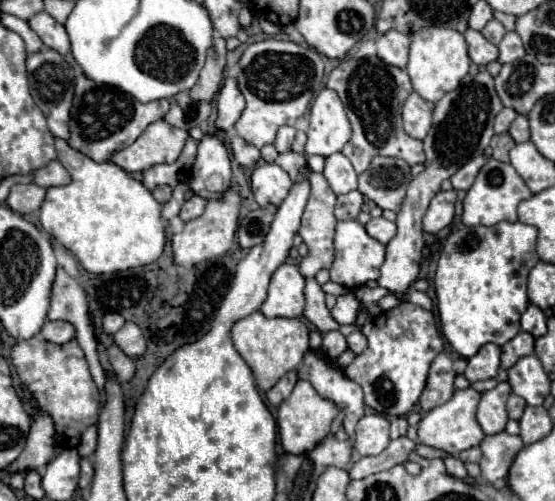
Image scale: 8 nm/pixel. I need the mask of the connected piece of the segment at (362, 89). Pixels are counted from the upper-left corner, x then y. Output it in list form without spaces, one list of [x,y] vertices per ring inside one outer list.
[[[377,56],[361,60],[361,58],[349,58],[341,60],[339,66],[331,72],[327,80],[327,88],[333,88],[339,98],[343,100],[347,118],[353,128],[351,140],[343,146],[343,154],[351,160],[357,174],[365,172],[367,166],[375,156],[393,156],[407,160],[409,166],[423,164],[423,142],[415,140],[405,134],[401,126],[401,106],[399,106],[399,90],[409,82],[409,76],[405,70],[383,64]]]

